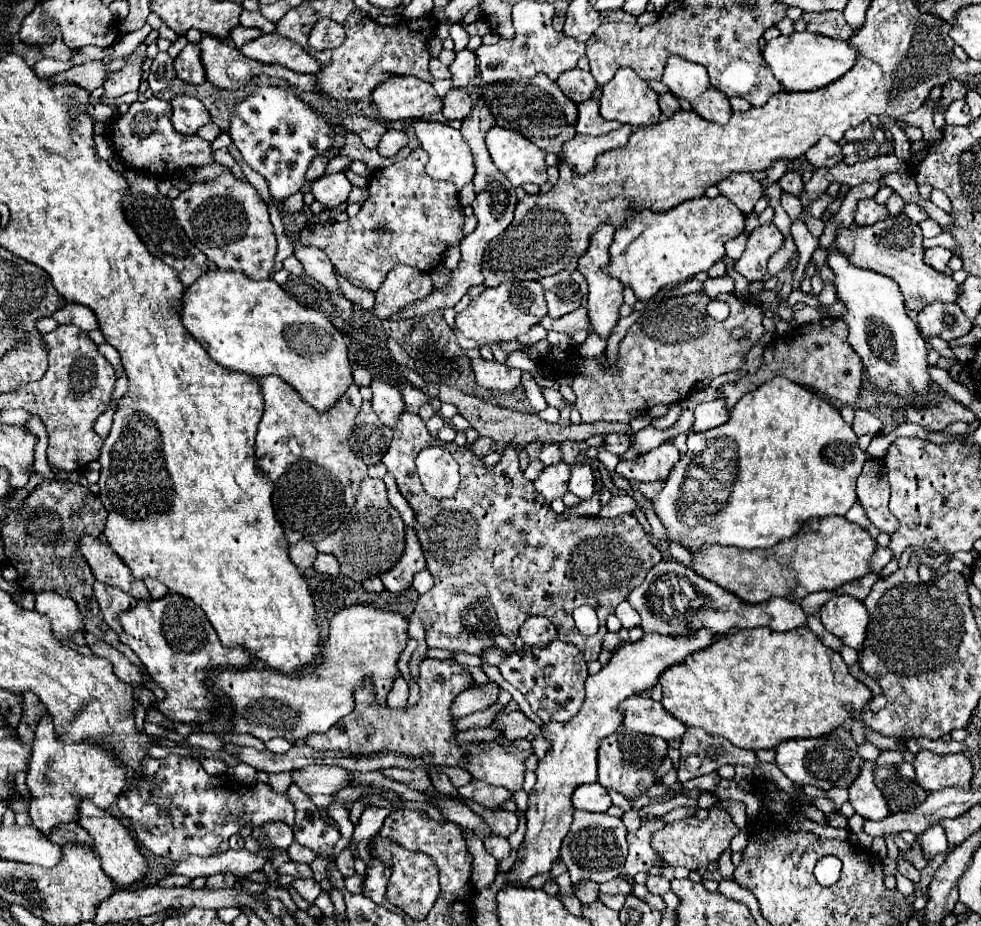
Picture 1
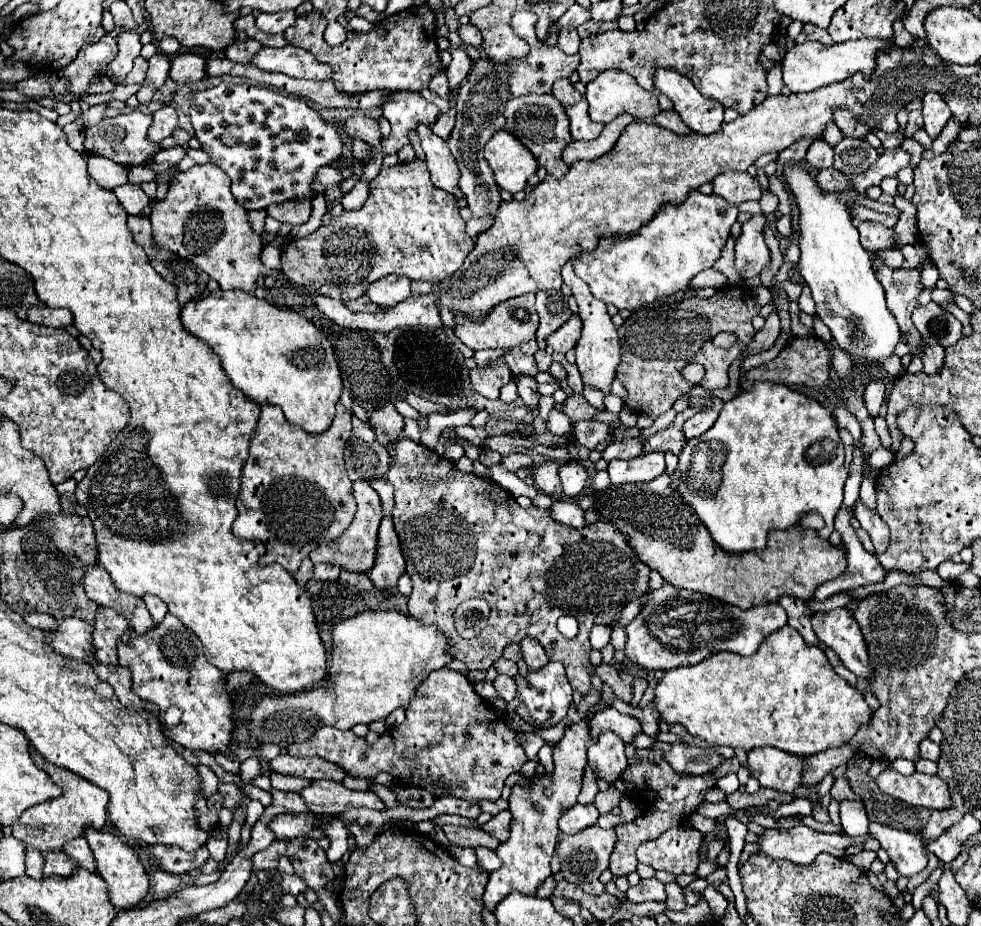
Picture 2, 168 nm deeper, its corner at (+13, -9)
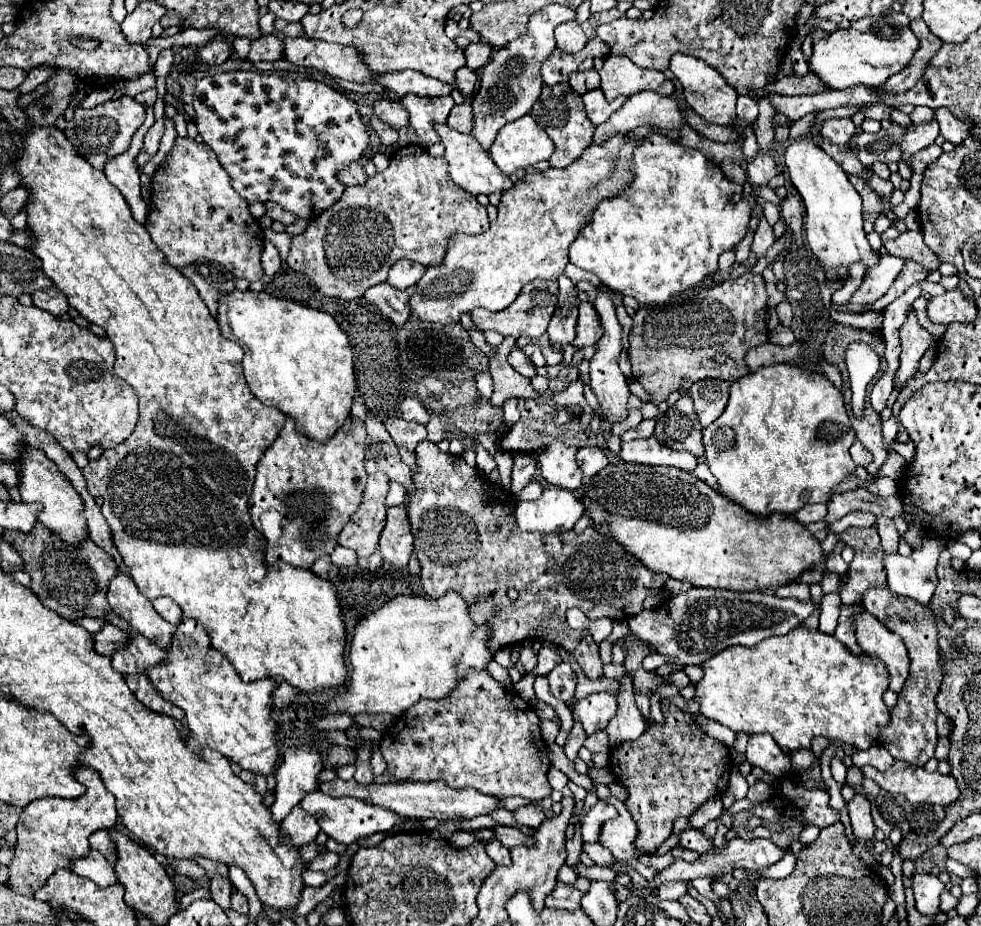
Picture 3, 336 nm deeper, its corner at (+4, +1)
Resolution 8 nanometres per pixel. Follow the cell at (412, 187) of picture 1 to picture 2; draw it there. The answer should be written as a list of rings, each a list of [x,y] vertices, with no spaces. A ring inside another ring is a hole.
[[[411,160],[391,168],[381,168],[381,172],[371,180],[369,198],[359,210],[343,210],[341,216],[331,218],[329,226],[319,226],[309,236],[291,240],[281,252],[281,262],[283,274],[289,280],[309,288],[313,294],[351,302],[363,296],[371,282],[387,274],[399,274],[409,280],[425,280],[431,284],[443,282],[463,264],[473,244],[475,240],[465,232],[465,222],[459,216],[457,198],[433,186],[423,160]]]

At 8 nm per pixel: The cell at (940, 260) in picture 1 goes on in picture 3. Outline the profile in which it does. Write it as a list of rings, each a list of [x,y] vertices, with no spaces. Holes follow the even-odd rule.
[[[914,308],[908,310],[906,322],[900,326],[900,342],[902,342],[902,356],[894,386],[902,388],[906,380],[918,370],[918,360],[922,358],[922,354],[934,344],[934,336],[920,326]]]

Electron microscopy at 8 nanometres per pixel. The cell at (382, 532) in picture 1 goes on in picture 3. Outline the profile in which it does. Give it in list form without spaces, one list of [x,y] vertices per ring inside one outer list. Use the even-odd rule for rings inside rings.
[[[382,472],[370,474],[358,514],[350,518],[350,522],[338,536],[340,546],[352,548],[358,556],[374,554],[374,550],[378,548],[380,532],[386,524],[386,506],[384,506],[386,494],[388,494],[388,476]]]

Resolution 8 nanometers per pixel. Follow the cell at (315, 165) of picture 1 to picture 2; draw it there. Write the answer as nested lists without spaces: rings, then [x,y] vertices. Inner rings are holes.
[[[325,166],[317,172],[319,176],[315,176],[315,182],[313,182],[313,188],[323,194],[327,188],[331,186],[339,186],[343,182],[343,174],[339,168],[333,168],[333,166]]]

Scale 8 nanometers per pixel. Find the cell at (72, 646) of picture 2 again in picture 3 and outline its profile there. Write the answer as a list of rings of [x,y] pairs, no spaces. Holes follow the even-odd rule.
[[[106,624],[106,626],[102,626],[102,630],[98,634],[94,634],[94,650],[98,654],[110,656],[110,654],[114,654],[114,650],[124,646],[126,640],[128,640],[128,632],[122,632],[120,628]]]

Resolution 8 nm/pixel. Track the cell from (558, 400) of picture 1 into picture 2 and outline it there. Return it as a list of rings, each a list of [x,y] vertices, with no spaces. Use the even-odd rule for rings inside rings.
[[[519,374],[519,376],[515,376],[515,380],[517,380],[517,392],[519,392],[521,400],[529,408],[537,408],[539,394],[537,394],[537,382],[535,382],[535,378],[527,376],[527,374]]]

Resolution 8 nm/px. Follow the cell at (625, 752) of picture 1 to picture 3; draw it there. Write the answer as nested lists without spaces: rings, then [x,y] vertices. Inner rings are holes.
[[[632,678],[620,680],[620,694],[618,694],[618,712],[608,722],[606,734],[610,740],[610,748],[618,748],[622,742],[636,740],[646,730],[646,720],[640,714],[640,710],[634,704],[634,692],[632,692]]]

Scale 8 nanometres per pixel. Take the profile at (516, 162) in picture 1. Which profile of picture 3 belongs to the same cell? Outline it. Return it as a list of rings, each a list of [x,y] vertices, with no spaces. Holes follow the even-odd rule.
[[[526,114],[512,124],[506,124],[498,132],[490,156],[494,164],[510,176],[520,168],[528,168],[542,160],[548,160],[552,156],[552,150],[552,140],[544,134],[542,128],[536,126],[532,116]]]

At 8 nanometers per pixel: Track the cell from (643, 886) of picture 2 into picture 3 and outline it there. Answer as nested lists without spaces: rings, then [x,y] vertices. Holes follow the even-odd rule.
[[[664,882],[656,888],[656,894],[662,898],[662,900],[678,900],[680,896],[684,896],[688,892],[686,888],[686,882]]]

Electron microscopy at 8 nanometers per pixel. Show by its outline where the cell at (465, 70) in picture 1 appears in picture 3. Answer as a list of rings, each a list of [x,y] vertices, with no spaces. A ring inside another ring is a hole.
[[[486,42],[468,44],[468,46],[464,48],[464,54],[466,54],[466,68],[470,68],[470,70],[482,68],[482,66],[488,62],[490,52],[492,52],[492,46],[486,44]]]

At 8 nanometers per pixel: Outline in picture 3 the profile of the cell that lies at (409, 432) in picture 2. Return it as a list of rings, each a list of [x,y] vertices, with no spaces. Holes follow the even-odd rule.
[[[389,417],[384,418],[384,426],[390,432],[396,446],[404,446],[410,452],[414,452],[416,444],[426,440],[426,436],[428,436],[426,426],[422,426],[418,422],[407,422],[406,420],[400,420],[400,418]]]

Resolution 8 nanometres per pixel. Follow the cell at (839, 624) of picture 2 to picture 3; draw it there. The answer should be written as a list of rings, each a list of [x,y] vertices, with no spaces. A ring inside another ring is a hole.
[[[866,610],[854,614],[852,622],[856,628],[856,640],[862,652],[870,658],[878,658],[880,662],[884,662],[890,674],[890,690],[900,692],[904,686],[904,680],[908,678],[908,666],[910,666],[906,646],[902,644],[900,636],[888,632]]]

